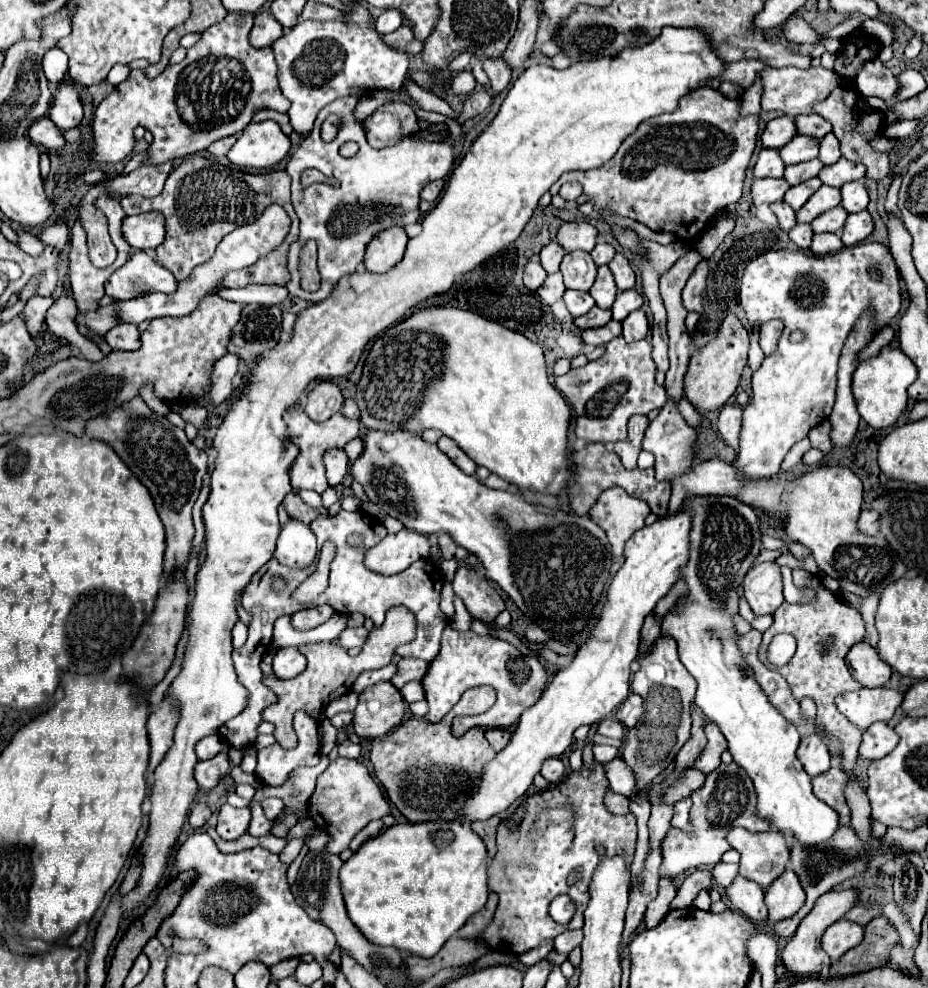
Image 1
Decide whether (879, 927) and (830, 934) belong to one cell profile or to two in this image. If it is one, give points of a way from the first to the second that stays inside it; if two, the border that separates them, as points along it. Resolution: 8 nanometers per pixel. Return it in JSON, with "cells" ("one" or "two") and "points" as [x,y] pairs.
{"cells":"two","points":[[834,962],[863,941],[865,936],[864,926]]}

